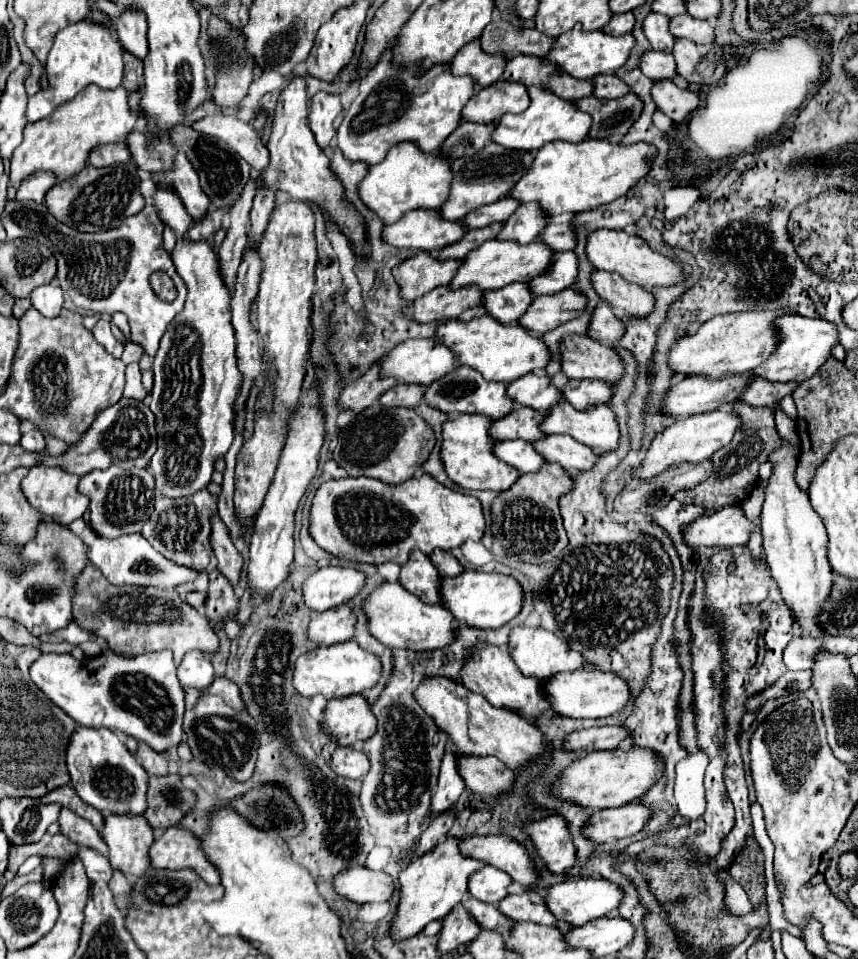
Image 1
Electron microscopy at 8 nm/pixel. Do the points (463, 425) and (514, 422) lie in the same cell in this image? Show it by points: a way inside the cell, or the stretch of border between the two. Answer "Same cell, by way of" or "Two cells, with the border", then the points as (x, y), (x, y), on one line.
Two cells, with the border (492, 421), (489, 433), (490, 436), (497, 441)

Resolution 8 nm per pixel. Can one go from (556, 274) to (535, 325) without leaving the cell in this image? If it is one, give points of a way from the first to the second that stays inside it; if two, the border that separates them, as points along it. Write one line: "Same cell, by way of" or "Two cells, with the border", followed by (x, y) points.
Two cells, with the border (533, 297), (555, 294), (556, 292), (566, 290), (566, 288), (573, 287)

